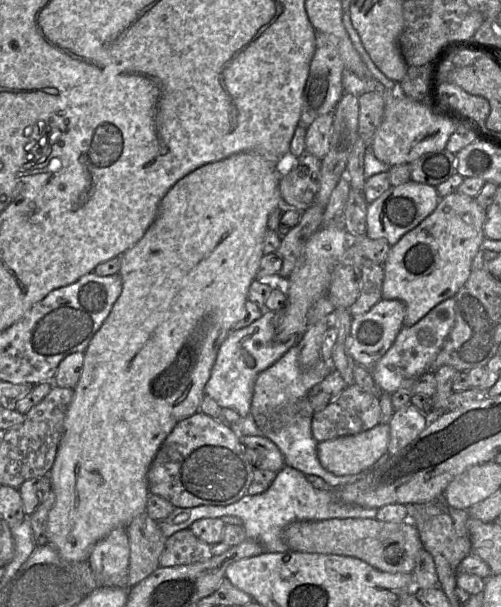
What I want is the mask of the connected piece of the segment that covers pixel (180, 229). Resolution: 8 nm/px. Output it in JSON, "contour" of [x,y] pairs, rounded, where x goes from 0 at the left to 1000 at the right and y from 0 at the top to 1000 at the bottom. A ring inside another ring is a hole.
{"contour":[[[509,250],[475,252],[447,264],[409,270],[343,306],[321,329],[313,357],[287,389],[244,418],[236,448],[244,458],[244,483],[168,578],[164,616],[148,638],[150,651],[132,680],[114,750],[98,778],[102,806],[110,812],[110,830],[96,848],[98,896],[126,921],[140,926],[176,926],[196,891],[226,871],[251,868],[269,852],[291,843],[299,815],[293,779],[309,750],[351,699],[397,677],[401,662],[411,654],[407,641],[437,575],[467,544],[467,537],[487,524],[497,474],[513,455],[521,425],[527,422],[525,400],[535,379],[535,357],[549,343],[563,339],[559,292],[553,270]]]}

